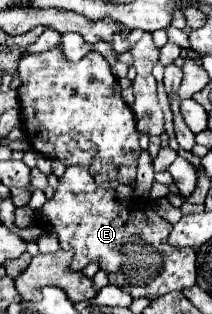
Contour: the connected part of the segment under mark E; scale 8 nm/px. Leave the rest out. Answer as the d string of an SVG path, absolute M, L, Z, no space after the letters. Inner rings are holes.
M66 168L54 198L40 210L46 222L50 222L50 228L58 234L60 246L64 250L74 250L72 270L82 270L88 262L100 262L100 268L108 272L110 284L126 290L132 298L158 298L160 294L196 284L196 252L192 248L174 248L166 242L172 224L162 220L154 208L144 208L142 214L130 214L132 206L120 204L114 190L98 188L86 168ZM136 244L152 246L154 252L164 258L154 266L144 258L144 254L148 256L152 250L134 250Z

